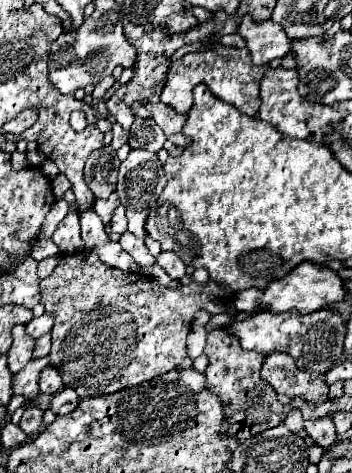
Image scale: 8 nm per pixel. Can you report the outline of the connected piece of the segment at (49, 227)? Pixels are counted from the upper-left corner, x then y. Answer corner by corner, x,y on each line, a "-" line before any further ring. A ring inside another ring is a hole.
64,199
56,201
54,207
50,209
50,213
46,215
46,221
44,221
44,225
42,225
42,229
40,229
40,233
38,233
36,239
50,239
52,233
54,233
54,229
56,229
56,225
58,225
70,211
78,211
78,203
72,203
72,205
70,205
70,203
66,203

